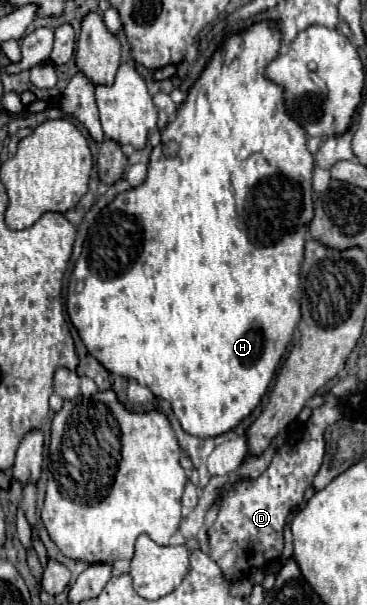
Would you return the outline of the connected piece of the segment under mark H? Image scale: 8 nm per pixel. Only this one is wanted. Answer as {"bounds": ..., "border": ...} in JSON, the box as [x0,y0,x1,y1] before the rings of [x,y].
{"bounds":[65,21,314,437],"border":[[[276,21],[254,23],[246,31],[232,33],[224,39],[222,47],[216,49],[214,57],[208,61],[200,77],[188,89],[184,103],[178,107],[176,119],[168,123],[162,133],[162,139],[178,143],[178,153],[174,157],[166,157],[162,151],[162,145],[166,141],[162,141],[160,147],[152,149],[148,179],[140,187],[132,187],[126,193],[116,195],[116,199],[100,211],[98,219],[88,231],[82,255],[70,278],[71,284],[65,303],[66,312],[74,327],[78,329],[88,353],[94,355],[110,373],[134,379],[140,385],[150,387],[150,391],[156,397],[166,399],[172,405],[172,411],[180,421],[182,429],[196,437],[222,435],[252,413],[252,409],[260,403],[262,395],[266,393],[274,377],[274,371],[288,343],[292,341],[294,327],[300,321],[300,263],[304,259],[306,229],[314,215],[312,209],[314,155],[306,147],[308,135],[304,127],[300,127],[300,123],[296,123],[284,107],[284,89],[278,83],[270,81],[264,73],[266,65],[272,59],[276,59],[280,51],[280,41],[282,31]]]}

